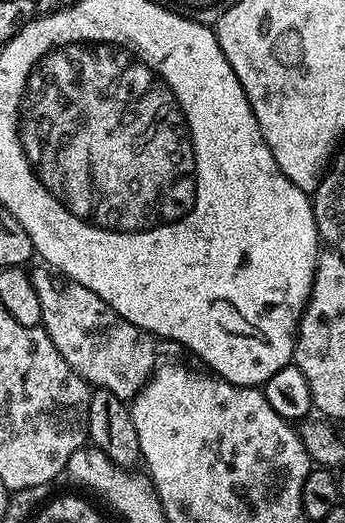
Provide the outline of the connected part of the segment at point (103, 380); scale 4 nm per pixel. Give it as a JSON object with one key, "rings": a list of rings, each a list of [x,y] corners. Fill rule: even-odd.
{"rings":[[[38,263],[29,274],[40,299],[41,328],[46,330],[48,339],[52,339],[56,351],[64,355],[64,363],[94,389],[107,389],[122,401],[133,401],[160,364],[159,338],[136,327],[136,323],[128,323],[128,319],[112,311],[96,291],[88,291],[88,287],[70,277],[51,275],[45,264]]]}

